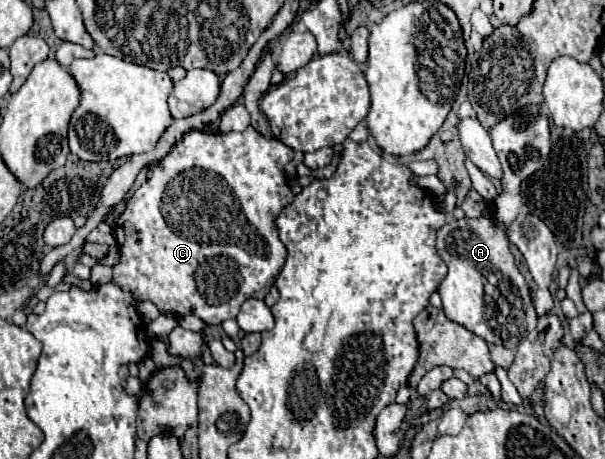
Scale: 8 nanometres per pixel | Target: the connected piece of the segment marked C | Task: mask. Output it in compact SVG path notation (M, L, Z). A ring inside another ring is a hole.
M247 127L245 131L239 131L239 133L215 133L215 135L213 133L207 135L201 131L185 133L183 139L179 143L175 143L175 147L157 165L151 167L151 173L149 173L151 177L131 195L123 215L115 223L115 237L117 237L121 259L113 267L113 279L125 291L133 291L133 295L139 301L155 303L155 307L161 313L171 313L175 317L191 313L191 315L197 315L207 325L221 325L221 321L225 321L225 319L235 319L239 313L239 307L245 299L251 299L251 297L265 299L265 295L273 287L273 283L275 283L275 279L285 263L285 257L287 257L287 249L279 239L279 229L277 229L275 221L277 221L277 215L283 211L283 207L293 201L293 193L289 189L287 175L283 171L285 163L289 163L291 157L293 157L291 147L287 147L279 139L263 137L253 127Z

